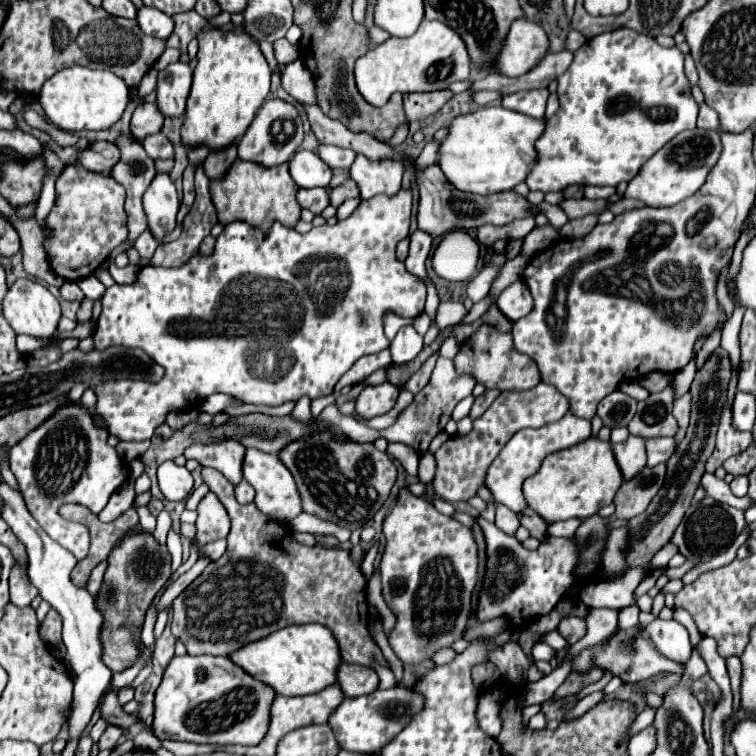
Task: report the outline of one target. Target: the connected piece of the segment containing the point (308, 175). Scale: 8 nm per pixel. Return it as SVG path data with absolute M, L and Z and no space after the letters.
M296 151L288 165L292 179L302 189L326 187L332 179L332 169L314 151Z

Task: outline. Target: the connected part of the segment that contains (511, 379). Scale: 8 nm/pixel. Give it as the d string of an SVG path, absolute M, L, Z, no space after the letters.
M482 325L468 341L464 341L454 361L460 373L472 373L478 383L486 385L486 389L520 391L520 389L532 389L540 383L540 371L536 363L528 355L522 355L514 349L512 333L500 333L492 325Z

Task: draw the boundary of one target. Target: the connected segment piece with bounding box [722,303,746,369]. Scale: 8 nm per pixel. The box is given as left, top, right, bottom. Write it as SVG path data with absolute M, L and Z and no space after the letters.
M734 303L734 313L732 317L726 321L724 329L722 329L722 347L728 349L730 353L730 359L732 363L736 363L736 369L740 365L740 351L738 351L738 331L740 331L740 323L742 323L742 317L746 313L746 307L740 307Z

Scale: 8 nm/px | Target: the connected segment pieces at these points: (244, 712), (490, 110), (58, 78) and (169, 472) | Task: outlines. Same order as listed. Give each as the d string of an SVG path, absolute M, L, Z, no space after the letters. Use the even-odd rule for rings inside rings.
M184 655L174 657L168 663L162 683L156 689L154 697L154 735L164 741L192 741L192 743L216 743L216 745L258 745L268 731L270 723L270 705L276 693L264 683L256 683L248 673L236 667L228 657L212 657L212 655ZM212 731L218 731L222 739L212 739Z
M480 107L474 113L456 117L448 125L448 135L440 141L440 149L438 149L438 167L458 191L468 191L476 195L492 195L492 193L508 191L518 183L522 183L530 173L530 169L534 167L536 163L534 143L542 135L542 131L544 131L542 119L532 119L504 107Z
M74 65L52 75L42 85L36 99L52 125L64 131L82 131L82 129L108 129L110 125L114 125L122 117L128 105L128 97L130 97L128 85L114 73Z
M166 461L158 467L158 483L166 499L184 501L190 497L194 479L186 467L178 467L174 461Z

